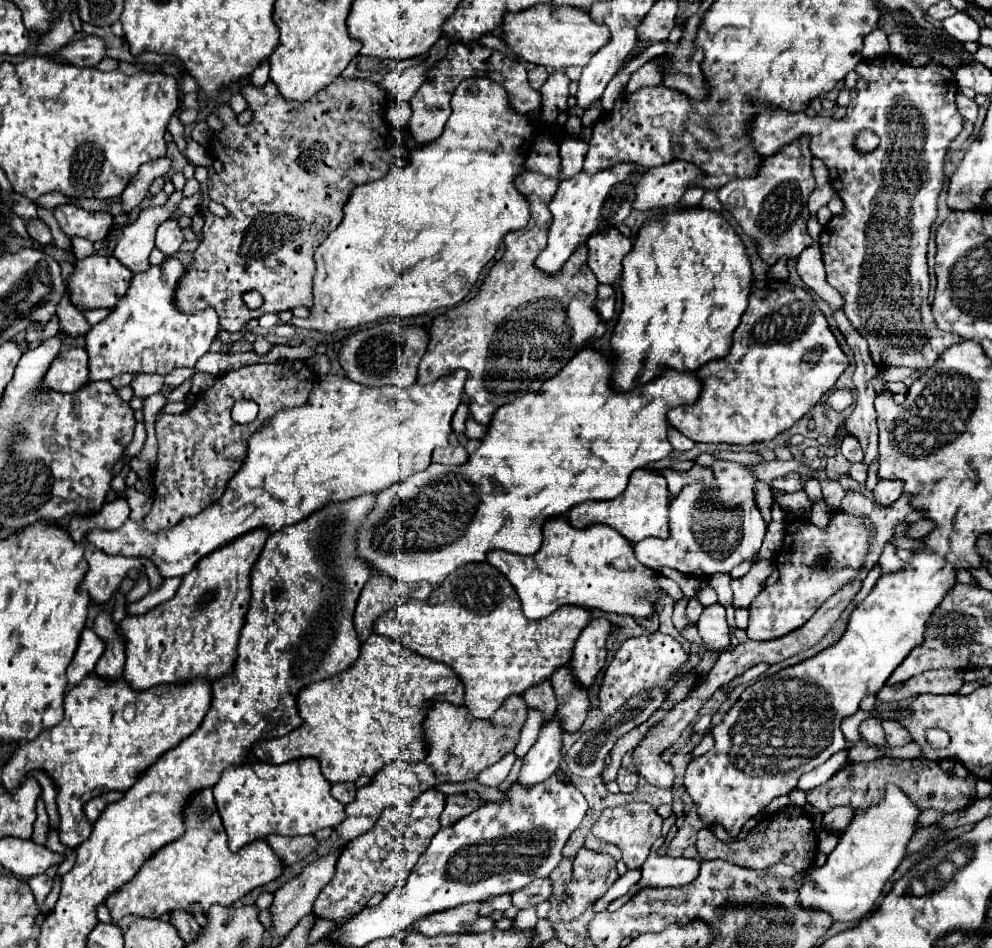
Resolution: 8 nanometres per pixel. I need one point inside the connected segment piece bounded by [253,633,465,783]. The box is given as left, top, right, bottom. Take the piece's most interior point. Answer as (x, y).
(372, 714)

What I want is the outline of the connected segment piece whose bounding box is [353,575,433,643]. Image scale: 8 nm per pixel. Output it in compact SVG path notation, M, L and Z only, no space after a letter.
M371 575L361 591L361 597L355 607L355 617L353 617L355 631L361 643L365 643L367 637L373 633L373 625L379 615L411 599L427 601L431 591L433 587L429 583L403 585L395 579L387 579L387 575L381 575L381 577Z

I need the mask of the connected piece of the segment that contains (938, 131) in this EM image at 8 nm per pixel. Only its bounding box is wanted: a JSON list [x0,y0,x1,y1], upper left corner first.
[751,53,963,371]

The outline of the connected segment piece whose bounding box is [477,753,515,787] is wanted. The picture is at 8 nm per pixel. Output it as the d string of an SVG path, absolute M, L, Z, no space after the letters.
M507 753L499 763L495 763L495 765L491 765L491 767L483 769L483 771L477 775L477 781L479 781L481 785L495 787L495 785L499 785L499 783L509 775L513 763L515 763L515 755L513 755L513 753Z

